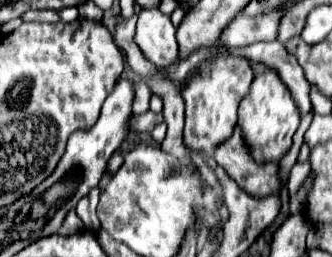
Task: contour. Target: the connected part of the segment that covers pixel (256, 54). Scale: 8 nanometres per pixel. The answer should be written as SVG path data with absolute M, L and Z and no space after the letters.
M279 40L273 42L257 42L245 48L237 48L233 52L233 56L243 56L247 60L253 62L263 62L269 68L275 68L281 76L281 80L289 86L293 98L299 104L301 116L305 116L311 110L311 102L309 102L309 82L305 80L305 74L301 72L301 66L297 64L297 60L287 52L285 44L281 44Z

